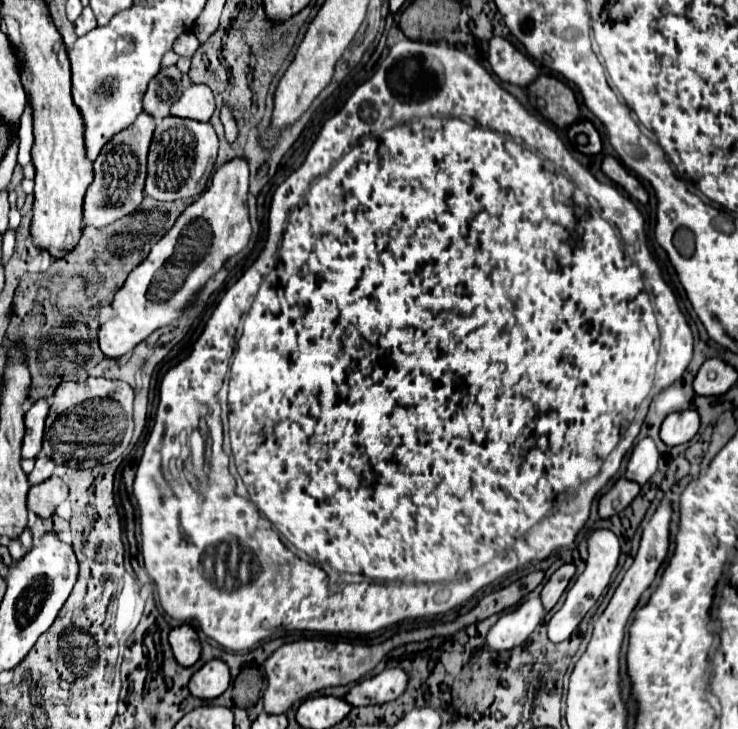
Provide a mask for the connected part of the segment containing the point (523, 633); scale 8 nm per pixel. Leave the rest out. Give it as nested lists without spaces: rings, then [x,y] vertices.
[[[539,597],[527,599],[521,605],[517,605],[513,611],[499,617],[499,621],[491,627],[487,633],[487,645],[493,651],[501,649],[513,649],[517,645],[523,645],[527,637],[535,631],[535,627],[543,621],[545,609]]]

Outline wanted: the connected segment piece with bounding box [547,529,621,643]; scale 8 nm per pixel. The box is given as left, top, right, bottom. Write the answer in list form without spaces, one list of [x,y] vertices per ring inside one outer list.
[[[607,529],[593,531],[593,535],[589,537],[589,559],[587,559],[587,567],[577,577],[577,581],[573,583],[573,587],[567,591],[565,605],[547,623],[547,637],[549,637],[549,641],[561,643],[567,637],[571,637],[571,633],[579,627],[579,623],[585,617],[585,613],[597,603],[597,599],[601,597],[601,593],[605,591],[605,587],[609,585],[609,579],[611,579],[611,575],[613,575],[613,571],[617,567],[617,561],[619,561],[619,553],[621,553],[619,539],[617,539],[617,535],[613,531],[607,531]]]

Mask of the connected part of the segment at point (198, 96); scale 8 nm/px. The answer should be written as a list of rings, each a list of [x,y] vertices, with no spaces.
[[[191,85],[183,91],[177,103],[173,103],[171,113],[173,117],[185,117],[193,121],[207,123],[215,111],[215,99],[207,85]]]

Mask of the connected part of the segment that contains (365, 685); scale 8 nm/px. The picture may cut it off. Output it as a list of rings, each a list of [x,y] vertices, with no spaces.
[[[399,667],[385,669],[383,673],[363,679],[359,685],[347,691],[343,697],[349,705],[361,707],[361,705],[381,705],[397,699],[407,687],[407,673]]]

